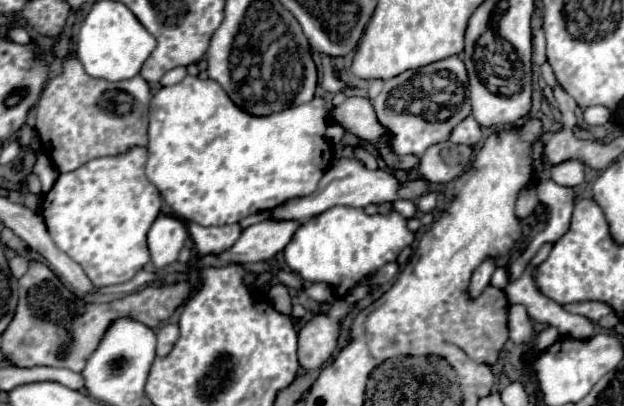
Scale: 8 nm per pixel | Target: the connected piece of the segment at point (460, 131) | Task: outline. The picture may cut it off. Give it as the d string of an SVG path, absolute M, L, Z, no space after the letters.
M473 117L463 119L463 123L459 123L459 127L455 127L455 131L451 133L451 143L459 143L459 145L477 145L481 141L483 133L479 123Z

